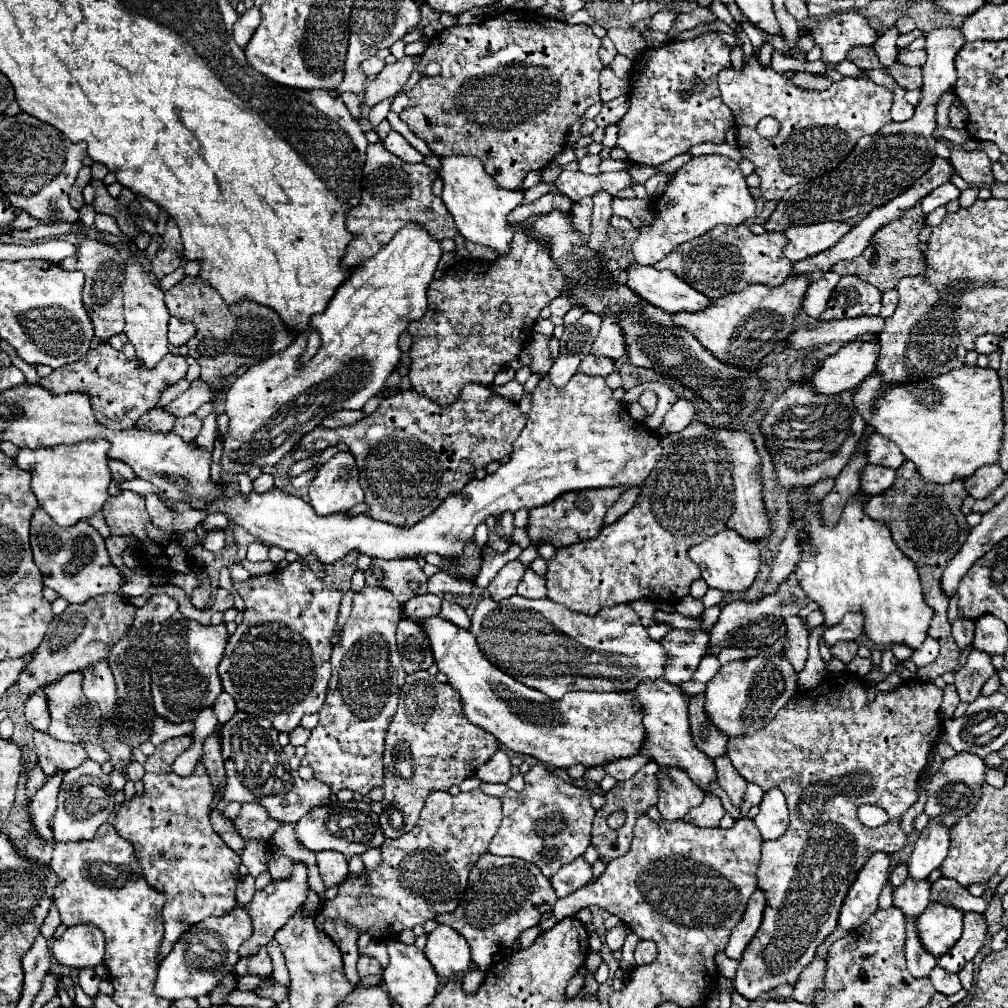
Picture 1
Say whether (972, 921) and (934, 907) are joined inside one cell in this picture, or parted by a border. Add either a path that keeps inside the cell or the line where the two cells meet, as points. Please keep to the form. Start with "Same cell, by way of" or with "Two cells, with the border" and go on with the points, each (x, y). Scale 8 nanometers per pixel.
Two cells, with the border (937, 959), (951, 950), (957, 943), (957, 940), (961, 938), (964, 913)

